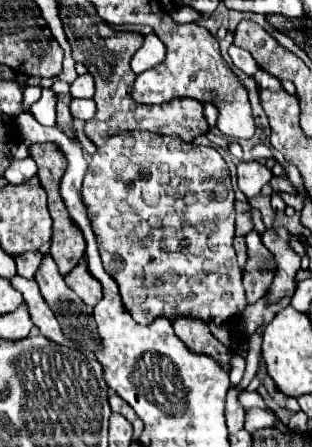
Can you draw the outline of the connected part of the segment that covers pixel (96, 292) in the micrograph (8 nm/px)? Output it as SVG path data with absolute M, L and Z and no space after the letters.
M85 257L79 261L79 265L73 267L71 273L65 275L65 283L83 299L85 305L95 307L99 303L101 293L103 293L101 291L101 283L89 273Z

